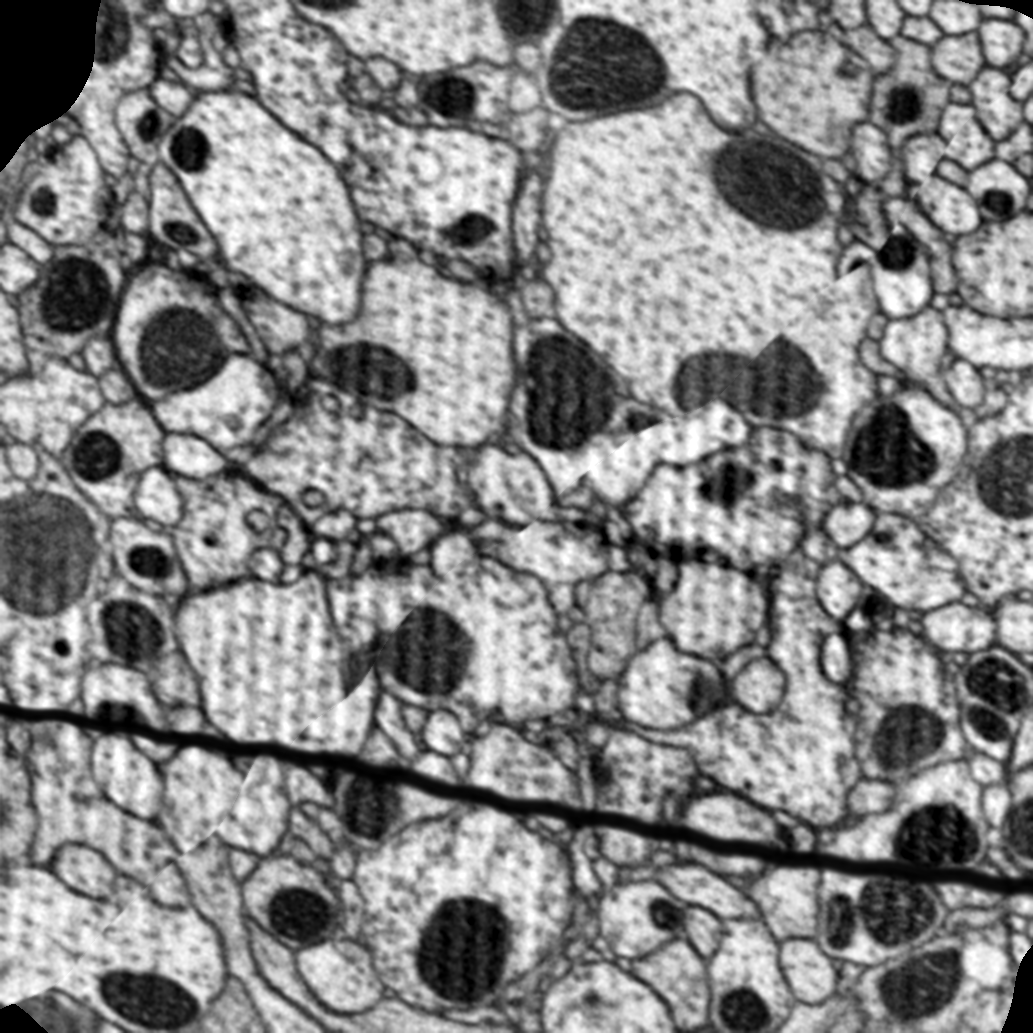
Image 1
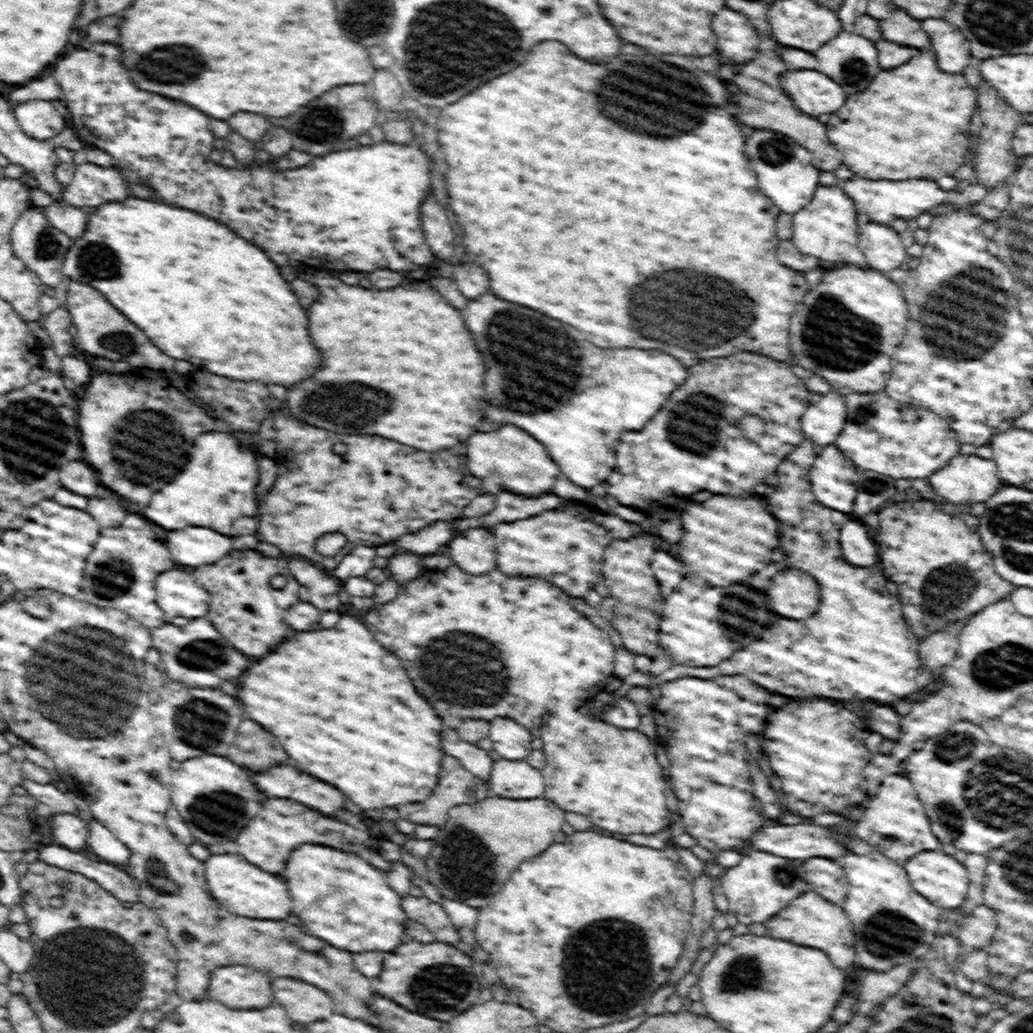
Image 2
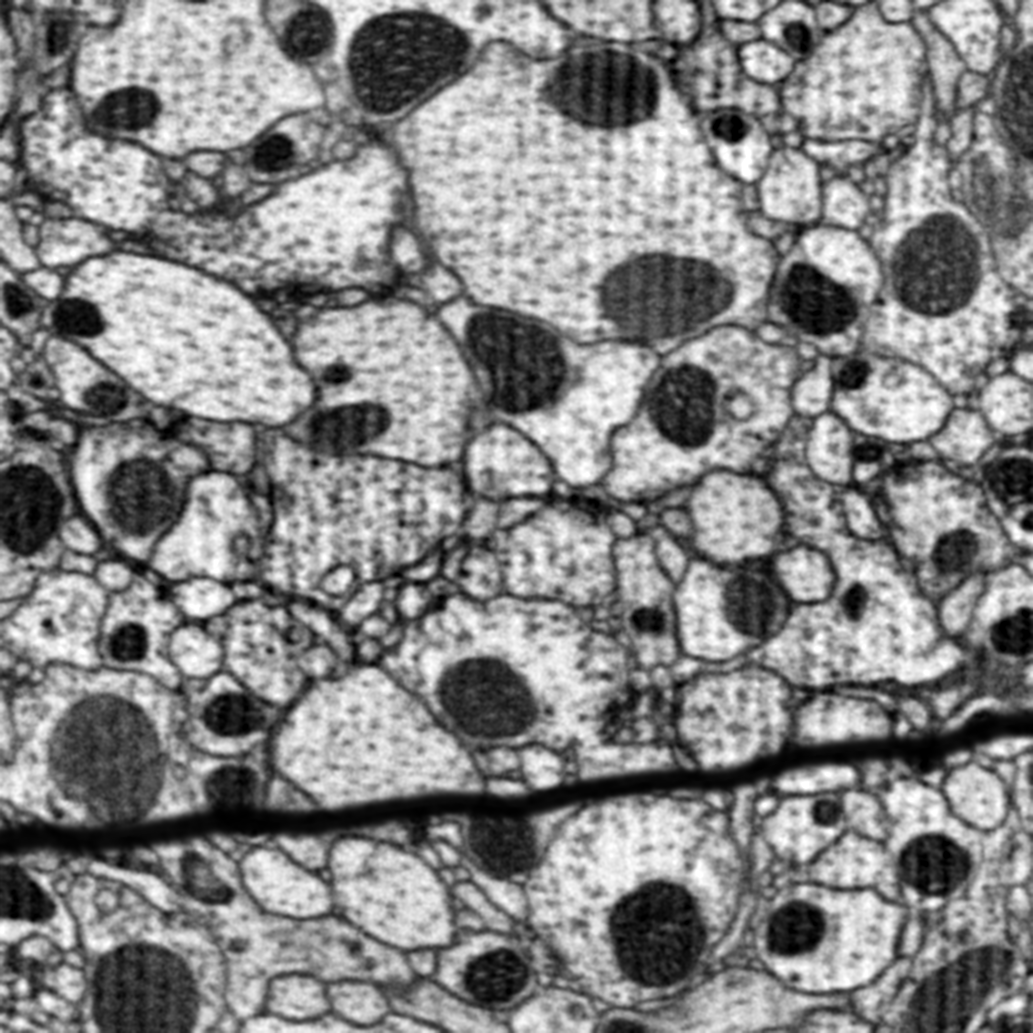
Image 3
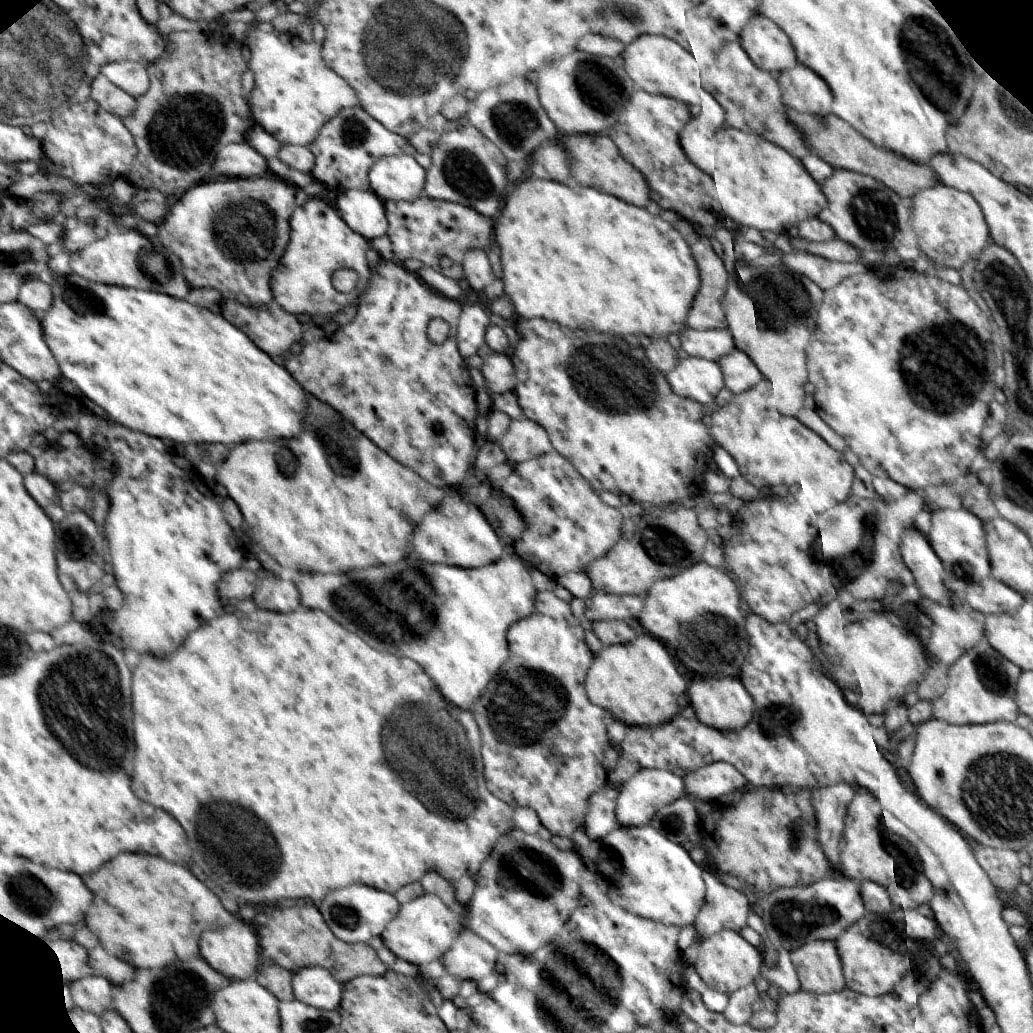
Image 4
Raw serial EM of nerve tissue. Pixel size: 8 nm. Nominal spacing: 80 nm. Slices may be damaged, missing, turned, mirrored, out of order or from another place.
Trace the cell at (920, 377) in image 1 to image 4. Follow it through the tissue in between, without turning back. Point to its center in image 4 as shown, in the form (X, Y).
(422, 931)

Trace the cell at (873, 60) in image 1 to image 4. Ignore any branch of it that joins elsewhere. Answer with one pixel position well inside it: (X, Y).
(105, 964)

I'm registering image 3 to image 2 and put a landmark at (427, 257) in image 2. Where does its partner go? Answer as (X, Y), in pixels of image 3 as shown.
(396, 272)

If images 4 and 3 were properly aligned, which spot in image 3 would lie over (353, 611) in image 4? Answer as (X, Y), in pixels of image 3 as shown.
(500, 326)

